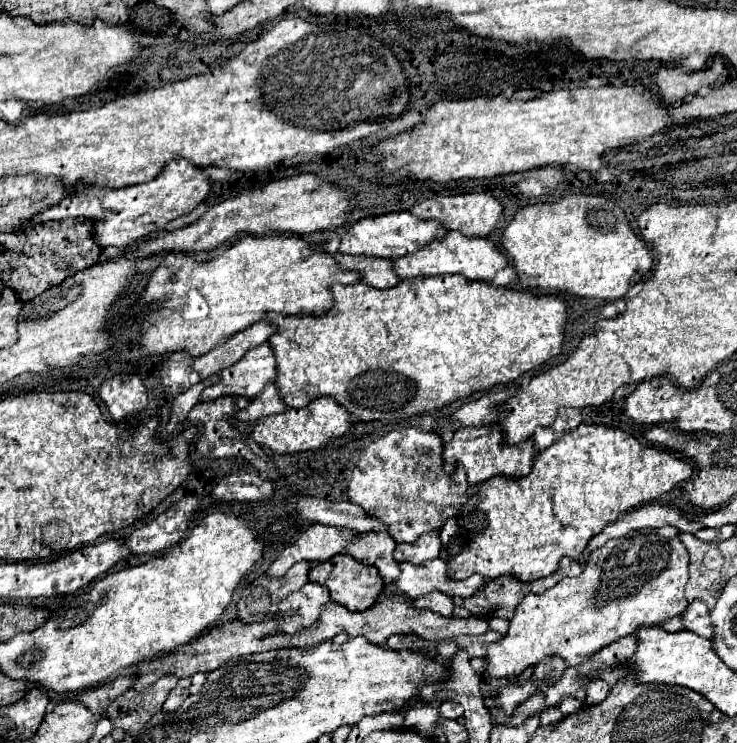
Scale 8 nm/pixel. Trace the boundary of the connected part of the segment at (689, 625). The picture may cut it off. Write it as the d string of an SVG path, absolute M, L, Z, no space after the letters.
M693 600L687 606L687 610L681 614L681 618L683 618L685 630L693 630L695 634L711 638L713 626L711 626L711 618L709 618L709 608L703 600Z

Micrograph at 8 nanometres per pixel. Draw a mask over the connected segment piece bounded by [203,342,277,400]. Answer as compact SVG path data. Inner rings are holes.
M261 344L237 360L233 366L221 372L221 380L203 392L203 400L215 400L219 396L249 396L261 394L267 382L277 376L277 362L271 344Z

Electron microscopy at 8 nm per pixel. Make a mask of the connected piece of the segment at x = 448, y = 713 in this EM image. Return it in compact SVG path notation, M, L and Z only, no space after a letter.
M443 702L441 708L441 718L447 718L447 720L457 720L459 716L463 716L463 706L457 704L457 702Z

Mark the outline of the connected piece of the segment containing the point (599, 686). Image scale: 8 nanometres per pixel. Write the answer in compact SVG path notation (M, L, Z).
M591 682L587 686L587 696L585 702L587 704L599 704L609 696L609 686L605 686L605 682Z

